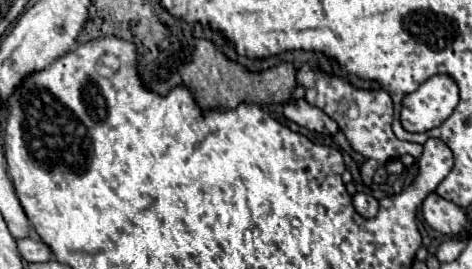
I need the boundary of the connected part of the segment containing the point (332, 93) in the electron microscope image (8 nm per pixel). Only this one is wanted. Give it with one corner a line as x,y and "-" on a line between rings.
303,64
297,72
297,82
305,86
305,100
317,108
321,108
327,116
331,116
337,124
339,124
339,130
347,136
349,144
353,146
355,152
359,152
365,162
361,166
361,178
363,178
363,184
369,186
371,180
373,180
373,174
379,166
387,164
389,160
393,158
399,158
403,154
411,154
415,158
419,158
423,154
423,146
421,144
415,144
415,142
403,142
399,140
393,130
391,130
391,96
387,90
361,90
361,88
355,88
353,84
349,84
345,78
339,78
339,76
333,76
329,72
323,72
323,70
313,70
309,64

